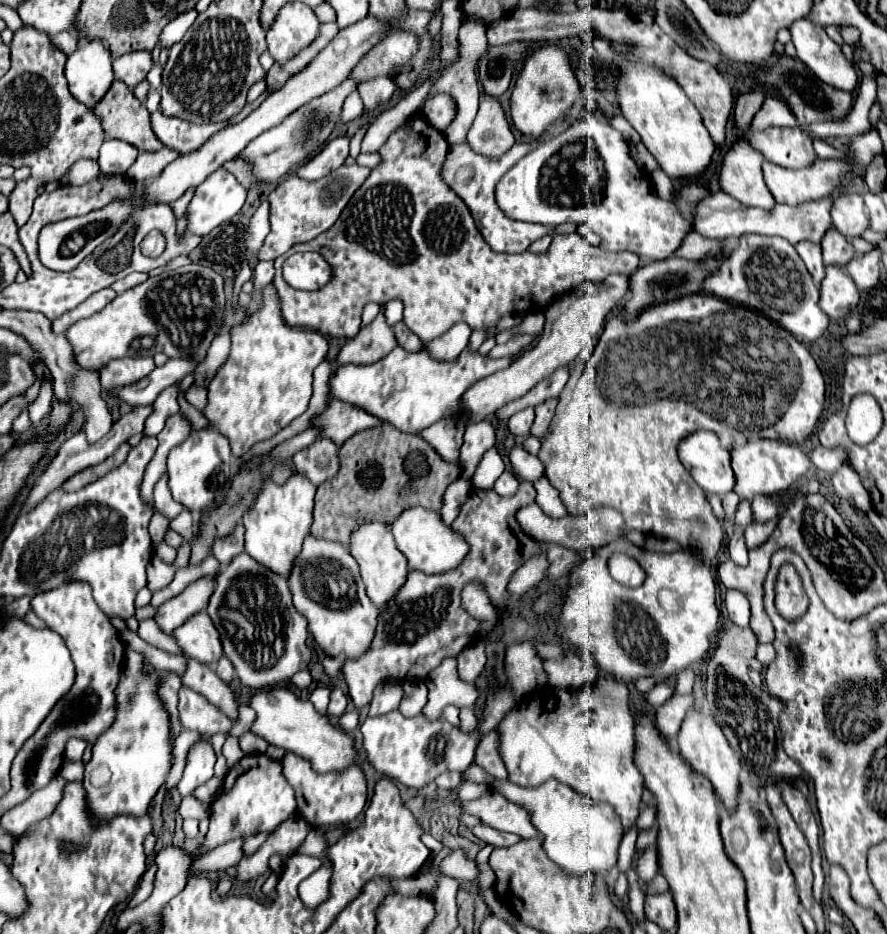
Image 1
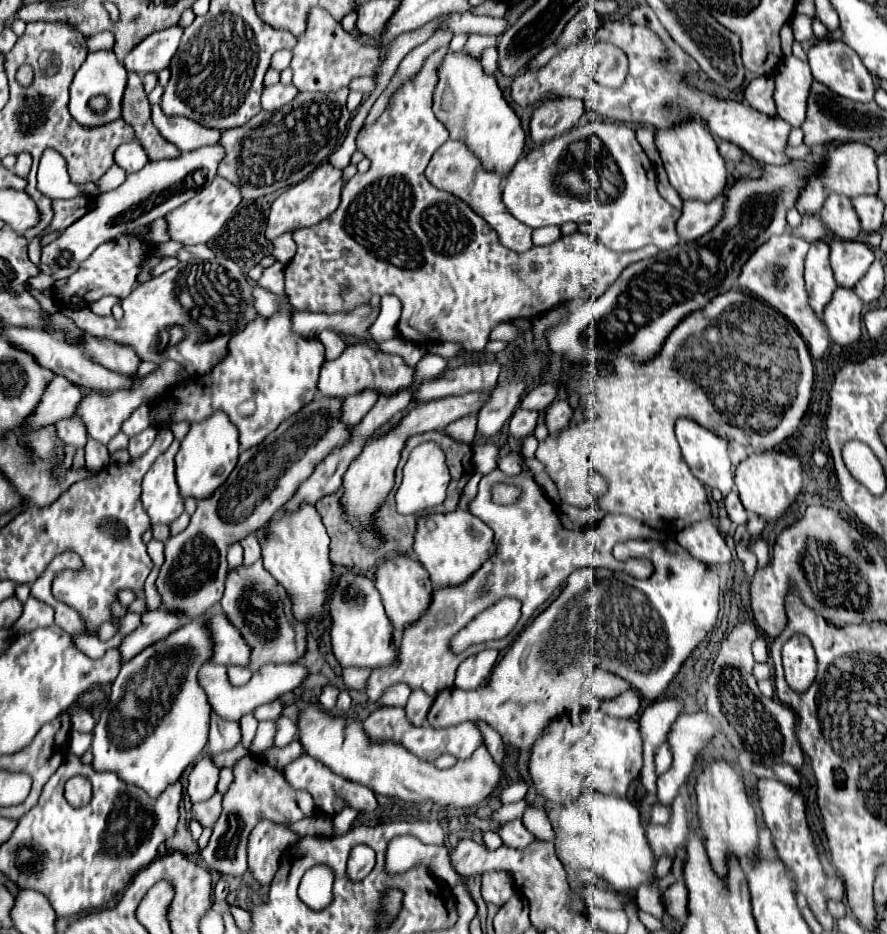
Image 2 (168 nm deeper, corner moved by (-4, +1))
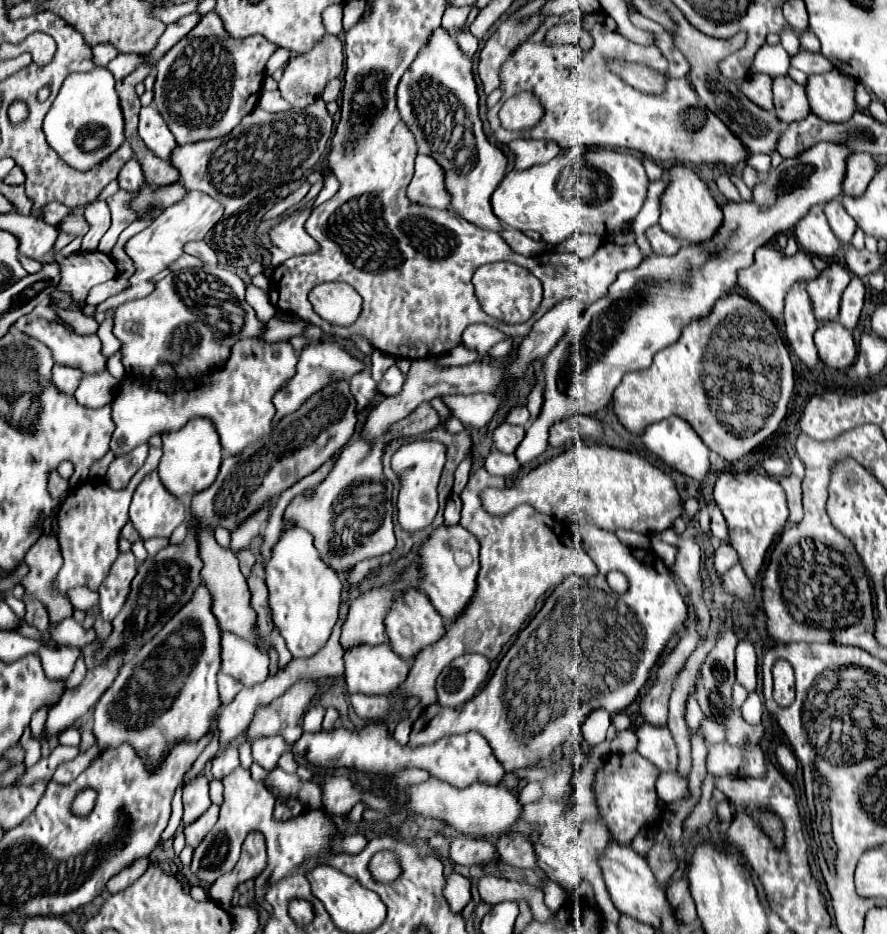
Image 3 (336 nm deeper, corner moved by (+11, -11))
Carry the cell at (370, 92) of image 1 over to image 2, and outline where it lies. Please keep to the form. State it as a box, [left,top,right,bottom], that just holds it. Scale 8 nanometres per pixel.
[349,76,377,96]

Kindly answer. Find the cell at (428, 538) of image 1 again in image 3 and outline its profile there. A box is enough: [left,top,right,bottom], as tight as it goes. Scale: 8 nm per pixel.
[418,526,480,622]

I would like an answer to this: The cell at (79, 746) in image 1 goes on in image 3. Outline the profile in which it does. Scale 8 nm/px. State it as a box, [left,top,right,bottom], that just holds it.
[60,728,80,746]

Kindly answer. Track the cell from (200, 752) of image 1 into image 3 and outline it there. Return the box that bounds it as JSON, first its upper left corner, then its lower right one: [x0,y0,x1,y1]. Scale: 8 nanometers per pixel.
[182,776,212,826]

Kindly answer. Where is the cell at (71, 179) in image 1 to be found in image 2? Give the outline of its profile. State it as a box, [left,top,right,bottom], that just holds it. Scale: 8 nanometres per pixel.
[95,166,127,190]

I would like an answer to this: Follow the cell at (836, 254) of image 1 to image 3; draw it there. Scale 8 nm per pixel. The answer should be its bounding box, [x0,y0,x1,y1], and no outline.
[808,264,850,322]

